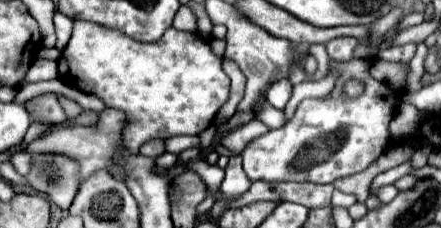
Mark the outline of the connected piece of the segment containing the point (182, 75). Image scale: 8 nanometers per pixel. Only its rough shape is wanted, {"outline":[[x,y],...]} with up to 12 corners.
{"outline":[[77,19],[59,77],[125,111],[131,153],[199,135],[229,99],[223,59]]}

